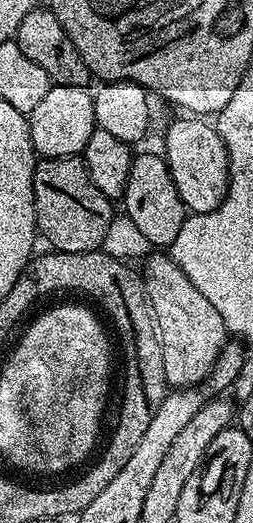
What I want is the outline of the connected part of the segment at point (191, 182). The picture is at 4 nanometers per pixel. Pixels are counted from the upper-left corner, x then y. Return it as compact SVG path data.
M182 115L167 127L165 159L172 183L180 191L180 199L191 214L211 213L222 205L226 188L230 186L230 156L220 139L217 128L198 115Z

